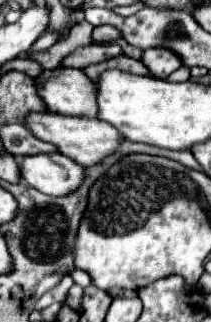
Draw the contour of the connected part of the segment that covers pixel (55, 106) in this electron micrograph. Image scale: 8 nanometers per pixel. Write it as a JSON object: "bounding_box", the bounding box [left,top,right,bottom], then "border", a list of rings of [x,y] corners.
{"bounding_box":[36,67,96,117],"border":[[[58,67],[48,77],[38,75],[36,89],[48,111],[96,117],[96,85],[78,69]]]}

